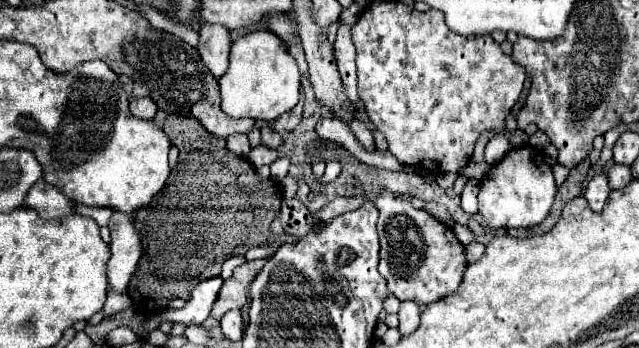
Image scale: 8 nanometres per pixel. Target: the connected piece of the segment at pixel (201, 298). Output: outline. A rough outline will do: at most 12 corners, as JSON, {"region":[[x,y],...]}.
{"region":[[209,278],[191,292],[181,310],[165,310],[161,320],[185,326],[207,320],[223,278]]}

